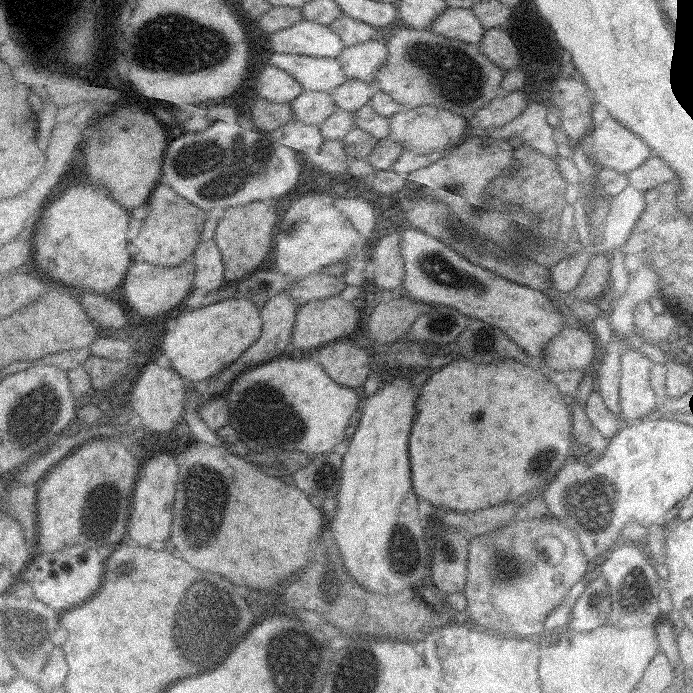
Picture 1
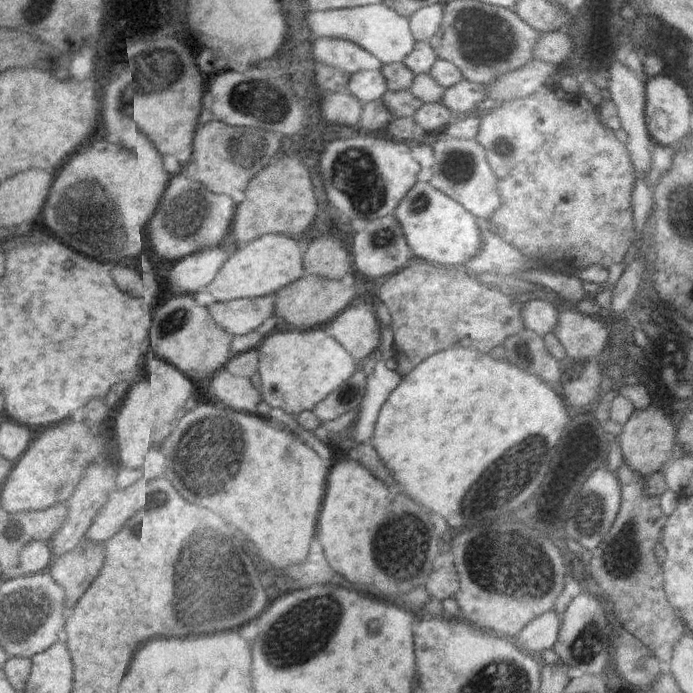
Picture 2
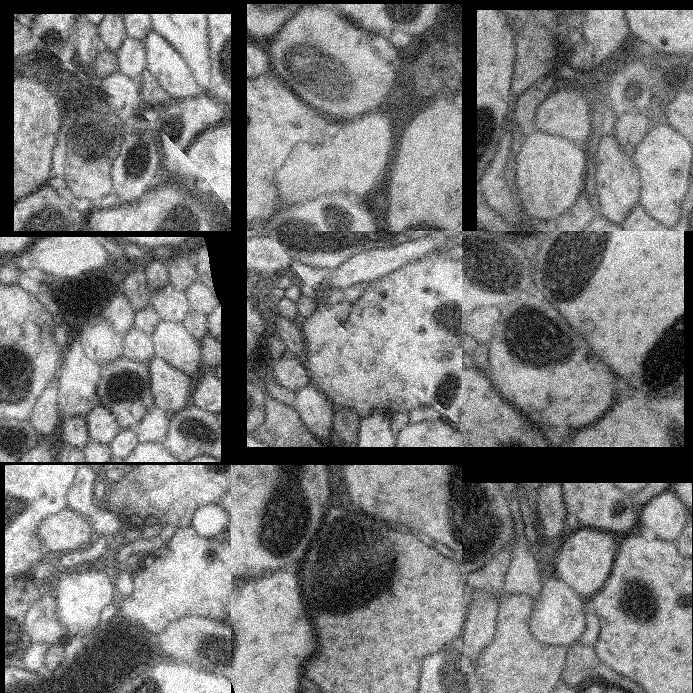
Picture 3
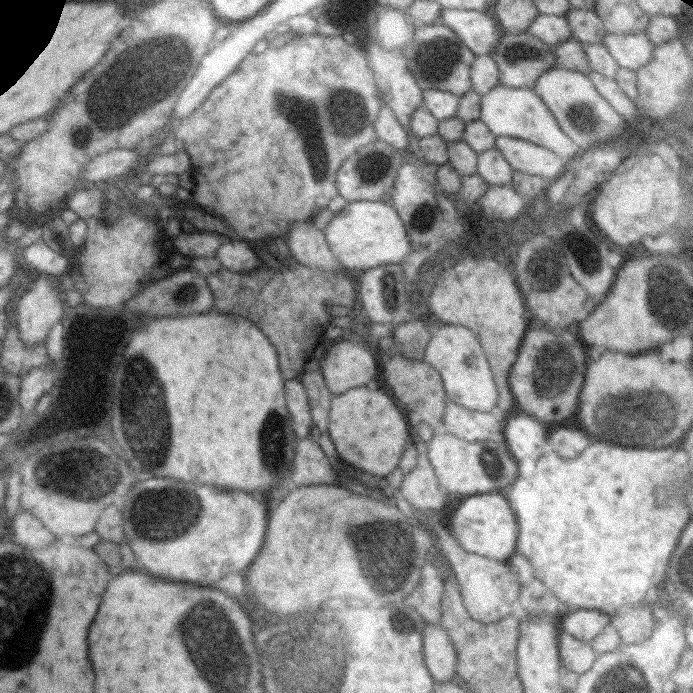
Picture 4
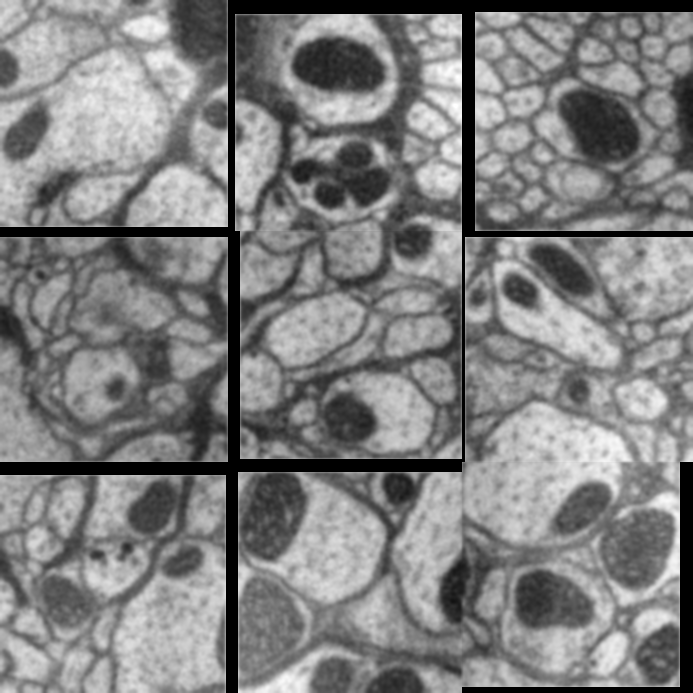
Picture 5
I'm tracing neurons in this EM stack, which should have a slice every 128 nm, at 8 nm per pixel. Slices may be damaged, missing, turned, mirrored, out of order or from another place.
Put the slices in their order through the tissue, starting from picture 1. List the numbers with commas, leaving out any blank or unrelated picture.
1, 5, 2, 4, 3

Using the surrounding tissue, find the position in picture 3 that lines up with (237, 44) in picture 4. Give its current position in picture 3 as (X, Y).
(443, 238)

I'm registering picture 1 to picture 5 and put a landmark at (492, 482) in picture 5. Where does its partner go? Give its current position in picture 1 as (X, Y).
(434, 463)

